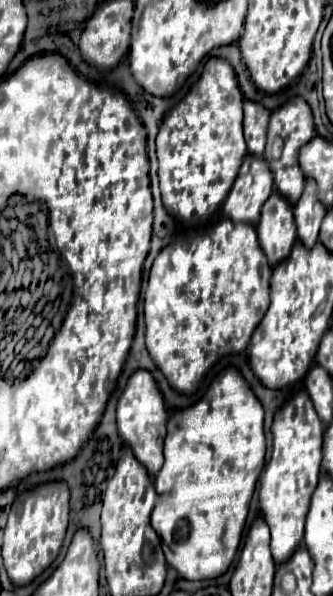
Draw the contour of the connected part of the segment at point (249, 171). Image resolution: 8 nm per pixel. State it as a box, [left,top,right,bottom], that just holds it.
[222,155,274,223]

